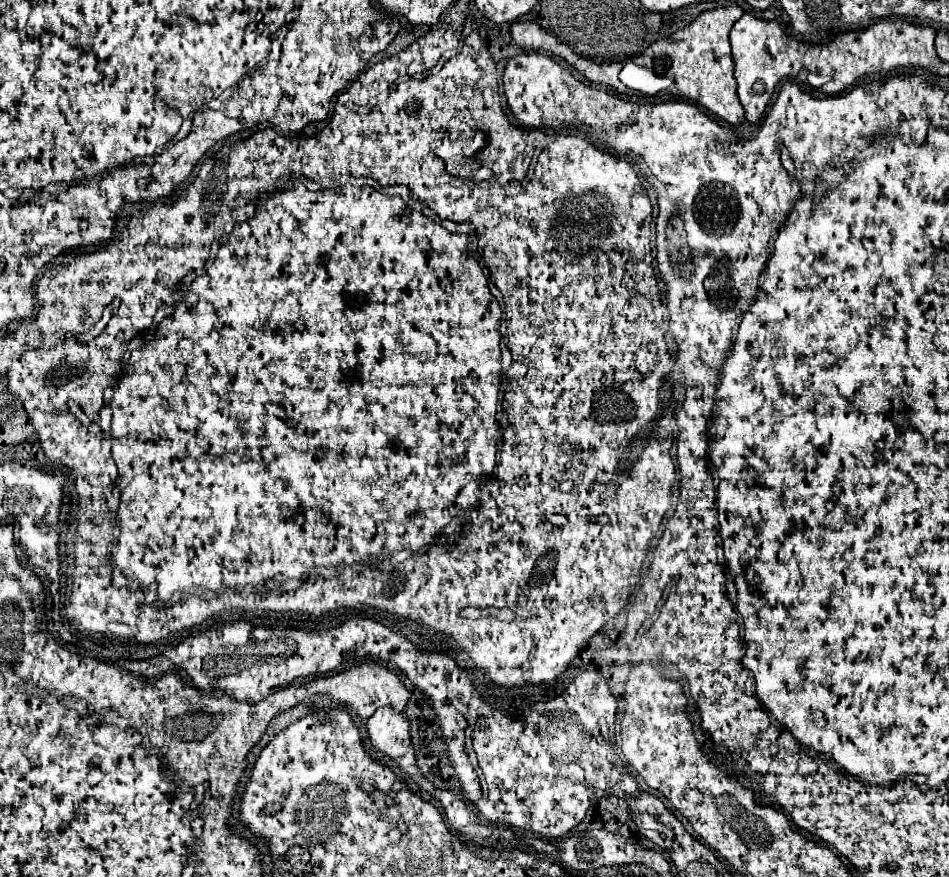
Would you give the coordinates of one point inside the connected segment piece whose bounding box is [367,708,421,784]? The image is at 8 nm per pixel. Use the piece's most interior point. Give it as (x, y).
(388, 732)

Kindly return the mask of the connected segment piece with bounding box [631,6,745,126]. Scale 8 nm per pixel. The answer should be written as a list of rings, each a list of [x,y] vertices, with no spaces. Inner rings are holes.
[[[727,6],[727,8],[715,8],[715,10],[707,10],[707,12],[703,12],[703,14],[699,16],[699,18],[695,18],[695,20],[693,20],[691,24],[687,24],[685,28],[681,28],[681,30],[677,30],[675,34],[671,34],[669,38],[661,38],[661,40],[657,40],[657,42],[653,42],[653,44],[651,44],[651,46],[649,46],[647,50],[643,50],[641,54],[637,54],[637,56],[633,56],[633,58],[631,58],[631,62],[635,62],[637,66],[643,66],[643,68],[649,68],[649,70],[655,70],[655,66],[659,64],[659,74],[663,74],[663,76],[669,76],[669,78],[673,78],[674,81],[672,87],[669,87],[667,89],[668,92],[670,92],[670,88],[672,88],[672,93],[674,92],[675,94],[677,94],[677,96],[683,96],[683,98],[687,98],[687,100],[691,100],[691,102],[695,102],[695,104],[699,104],[699,106],[703,106],[703,108],[705,108],[705,110],[709,110],[711,114],[715,114],[715,116],[719,116],[721,120],[725,120],[725,122],[729,122],[731,126],[741,126],[741,124],[745,122],[745,112],[743,112],[743,106],[741,106],[741,102],[739,102],[739,98],[737,98],[737,82],[735,82],[735,78],[733,78],[733,60],[731,60],[731,48],[729,48],[729,30],[731,30],[731,26],[733,26],[733,24],[737,22],[737,18],[739,18],[739,16],[743,16],[743,10],[741,10],[739,6]]]

